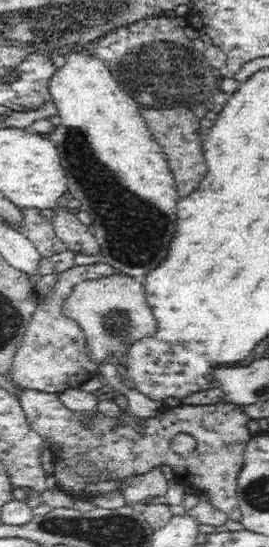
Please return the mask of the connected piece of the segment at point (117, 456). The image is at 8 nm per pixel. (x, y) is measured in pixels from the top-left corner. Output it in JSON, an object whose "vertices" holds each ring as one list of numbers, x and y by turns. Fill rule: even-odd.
{"vertices":[[22,389,19,401,26,420,30,423,30,428,43,438,47,451,53,456,53,475,58,479,57,489,72,498,87,500,91,496,121,490,122,484,128,478,144,474,155,466,166,464,178,472,179,477,186,484,201,492,205,491,214,507,225,512,230,520,240,521,242,518,236,498,237,476,244,464,246,445,253,435,248,429,248,421,251,418,237,404,221,400,208,405,164,406,160,408,157,416,143,421,138,421,138,418,132,416,127,408,116,417,106,417,98,412,88,417,87,425,84,425,82,415,64,406,64,403,60,401,59,393],[180,432,191,434,197,442,197,447,191,455,178,455,170,449,170,440]]}

